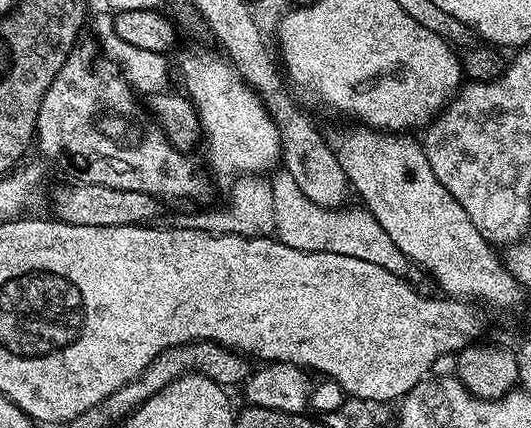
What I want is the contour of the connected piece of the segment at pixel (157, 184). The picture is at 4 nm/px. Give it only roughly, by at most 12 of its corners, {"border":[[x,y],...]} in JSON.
{"border":[[78,41],[36,149],[82,183],[173,202],[209,182],[120,69]]}

